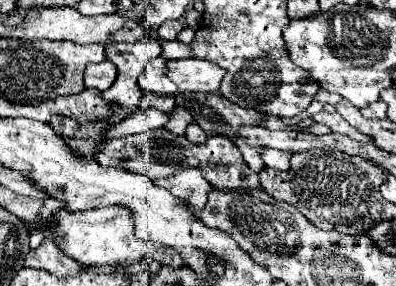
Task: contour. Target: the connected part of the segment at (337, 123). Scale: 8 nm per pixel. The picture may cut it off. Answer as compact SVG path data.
M320 111L320 113L314 115L314 121L316 121L316 123L324 123L324 125L328 125L334 133L344 133L344 135L348 135L350 139L356 139L356 141L370 141L370 139L368 139L366 135L362 135L358 129L350 127L338 113L326 113L326 111Z

